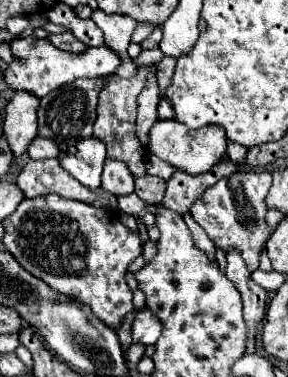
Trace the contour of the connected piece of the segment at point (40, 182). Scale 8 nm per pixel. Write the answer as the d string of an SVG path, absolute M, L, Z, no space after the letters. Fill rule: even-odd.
M57 158L53 160L29 160L21 174L17 176L17 186L23 190L25 198L37 198L45 194L59 194L63 198L75 198L85 204L99 208L117 208L117 198L105 190L85 188L69 172L65 172Z

